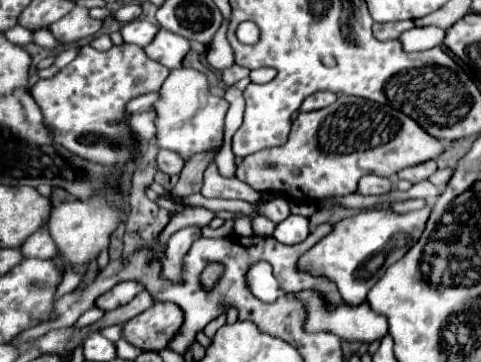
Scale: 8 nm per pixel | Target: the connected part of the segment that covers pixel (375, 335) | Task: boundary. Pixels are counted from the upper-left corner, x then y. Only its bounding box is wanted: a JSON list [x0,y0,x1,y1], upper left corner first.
[299,291,387,343]

